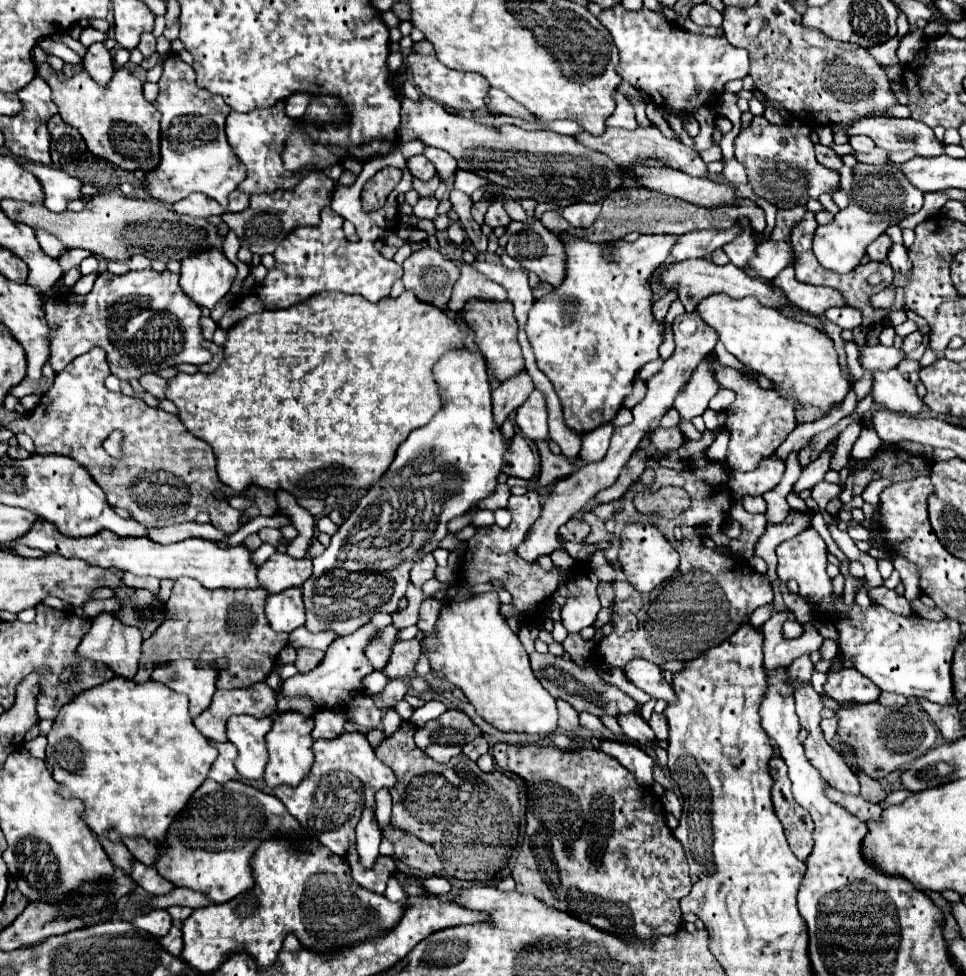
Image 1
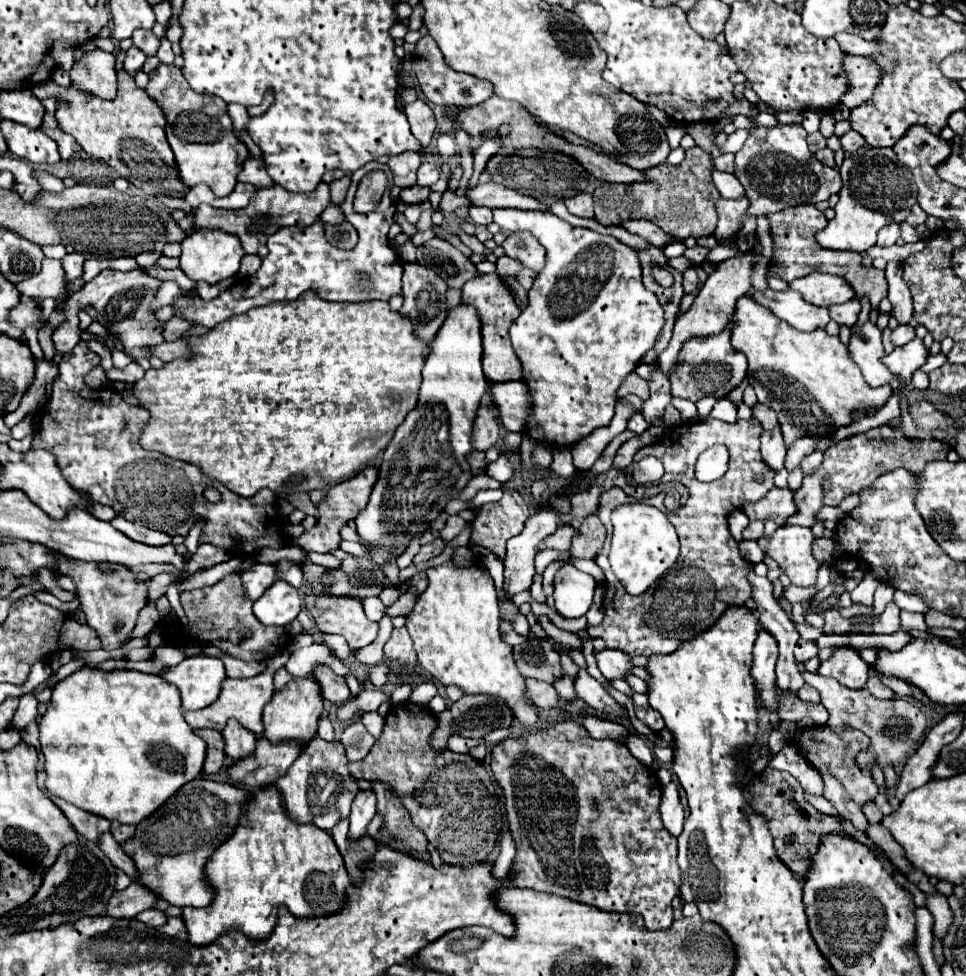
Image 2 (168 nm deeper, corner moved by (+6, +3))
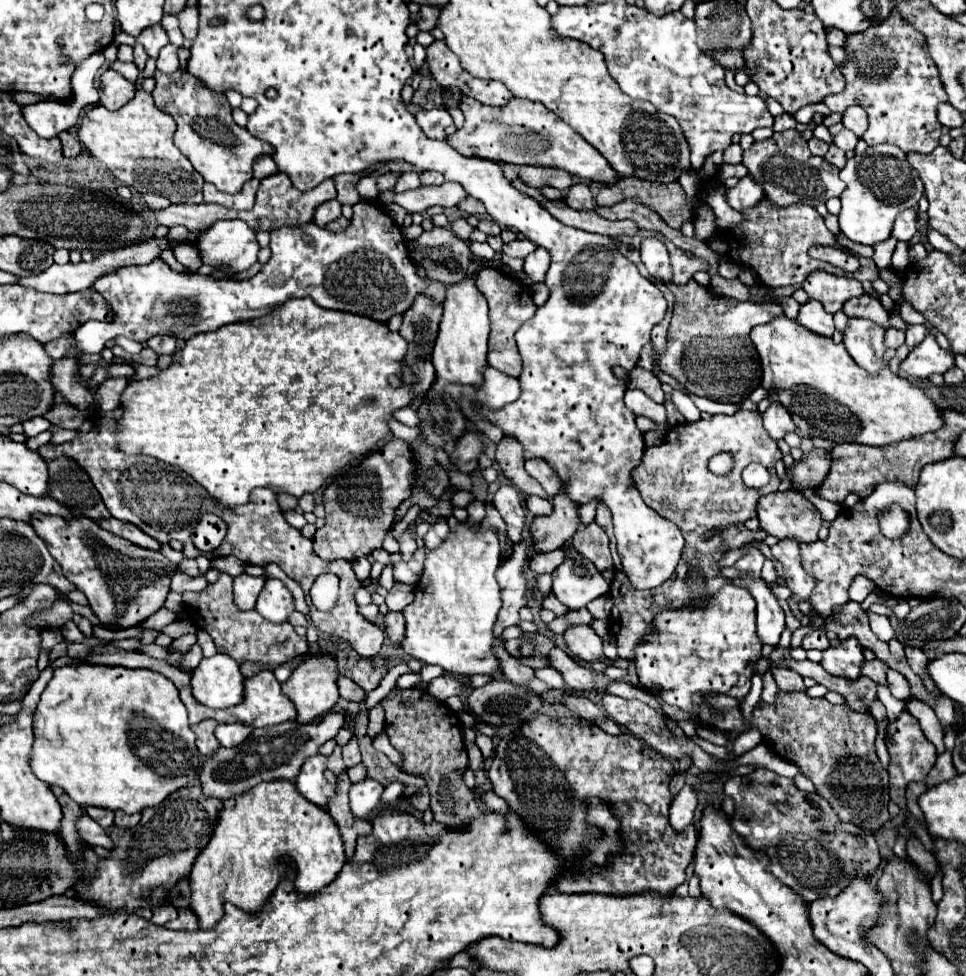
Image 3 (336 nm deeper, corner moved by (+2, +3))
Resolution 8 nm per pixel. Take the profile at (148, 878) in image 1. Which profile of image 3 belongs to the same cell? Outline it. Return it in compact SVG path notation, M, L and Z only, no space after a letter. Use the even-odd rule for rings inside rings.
M82 814L82 820L78 820L78 834L88 842L88 844L96 844L96 846L102 846L102 848L108 848L112 846L110 838L108 838L108 832L98 826L96 822L92 822L86 814Z

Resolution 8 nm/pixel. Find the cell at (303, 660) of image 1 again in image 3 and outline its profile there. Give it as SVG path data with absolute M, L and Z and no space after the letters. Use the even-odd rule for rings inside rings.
M340 676L338 690L340 690L340 696L350 702L362 702L366 698L366 692L356 682L352 682L348 676Z

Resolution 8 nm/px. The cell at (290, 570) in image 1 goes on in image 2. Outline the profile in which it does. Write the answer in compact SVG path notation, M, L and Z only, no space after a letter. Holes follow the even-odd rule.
M252 564L250 570L242 572L242 584L246 590L246 596L252 600L258 600L274 582L278 580L278 570L274 564Z

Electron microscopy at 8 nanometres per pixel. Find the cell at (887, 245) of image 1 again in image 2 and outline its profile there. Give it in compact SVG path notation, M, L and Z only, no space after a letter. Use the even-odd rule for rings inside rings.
M894 222L894 224L888 224L886 228L882 228L880 232L878 232L878 242L876 242L876 246L892 246L892 244L896 244L896 240L900 238L900 228L898 228L898 224Z

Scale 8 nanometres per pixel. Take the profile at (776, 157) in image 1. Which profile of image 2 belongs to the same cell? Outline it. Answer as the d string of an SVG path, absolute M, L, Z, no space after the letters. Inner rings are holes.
M776 124L774 128L754 128L744 142L742 150L736 152L736 178L746 190L746 198L750 200L748 216L772 214L780 212L794 204L816 204L828 200L832 194L838 194L842 188L842 180L838 176L838 168L822 166L816 156L808 150L806 130L802 124Z

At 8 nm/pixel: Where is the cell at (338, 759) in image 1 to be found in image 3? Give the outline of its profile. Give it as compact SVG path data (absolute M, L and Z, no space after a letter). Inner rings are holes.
M336 746L330 756L316 754L306 758L296 778L296 788L310 802L326 808L328 800L334 796L338 774L342 772L346 772L346 766L340 756L340 746Z

